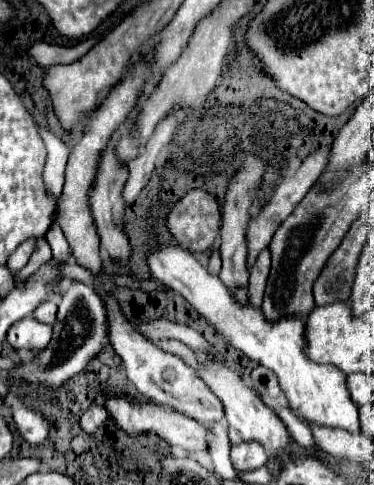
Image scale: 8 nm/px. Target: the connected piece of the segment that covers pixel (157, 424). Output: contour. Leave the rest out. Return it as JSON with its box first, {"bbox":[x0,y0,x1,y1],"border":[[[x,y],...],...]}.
{"bbox":[100,396,210,454],"border":[[[126,396],[122,398],[100,398],[100,402],[104,400],[104,406],[108,408],[112,420],[118,424],[118,428],[126,430],[128,434],[144,434],[144,432],[152,432],[158,434],[162,440],[166,440],[170,446],[180,448],[184,452],[196,454],[196,452],[208,452],[208,444],[210,444],[210,432],[204,424],[192,420],[190,416],[184,416],[180,412],[174,410],[166,410],[164,406],[158,404],[130,404],[126,400]]]}

